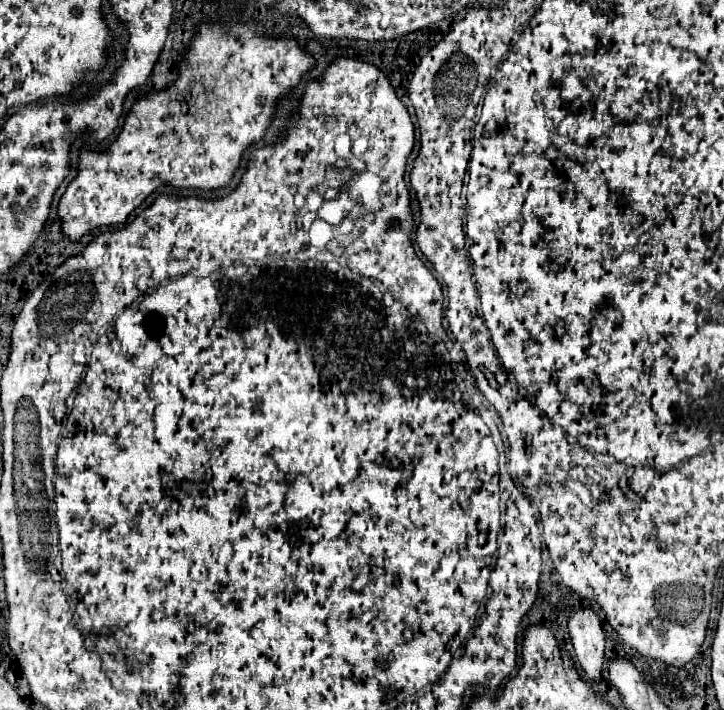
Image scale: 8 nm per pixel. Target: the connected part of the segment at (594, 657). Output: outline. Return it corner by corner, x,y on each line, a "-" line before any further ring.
591,608
571,610
567,628
569,628
569,636
581,668
593,682
601,682
605,634
603,634
599,616

